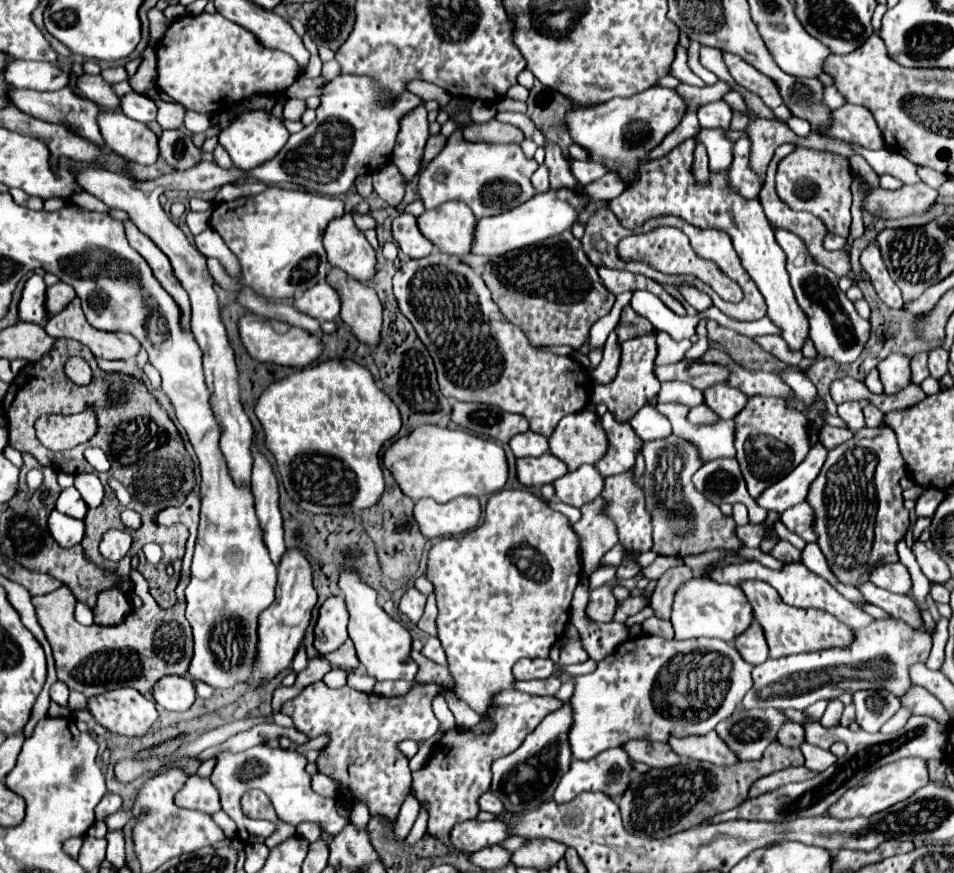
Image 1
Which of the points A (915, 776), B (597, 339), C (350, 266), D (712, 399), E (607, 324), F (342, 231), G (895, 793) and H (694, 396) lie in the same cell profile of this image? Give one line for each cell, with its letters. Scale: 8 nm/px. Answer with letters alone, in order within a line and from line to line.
A G
B E
C F
D
H

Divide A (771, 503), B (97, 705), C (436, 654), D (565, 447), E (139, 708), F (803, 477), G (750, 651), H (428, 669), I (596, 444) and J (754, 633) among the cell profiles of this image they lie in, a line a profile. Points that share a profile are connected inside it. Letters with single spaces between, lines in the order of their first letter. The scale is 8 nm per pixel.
A F
B E
C
D I
G J
H

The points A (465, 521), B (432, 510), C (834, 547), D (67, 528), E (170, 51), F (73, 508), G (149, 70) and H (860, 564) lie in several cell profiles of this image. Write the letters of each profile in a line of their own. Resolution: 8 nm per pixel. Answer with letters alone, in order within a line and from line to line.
A B
C H
D
E
F
G

